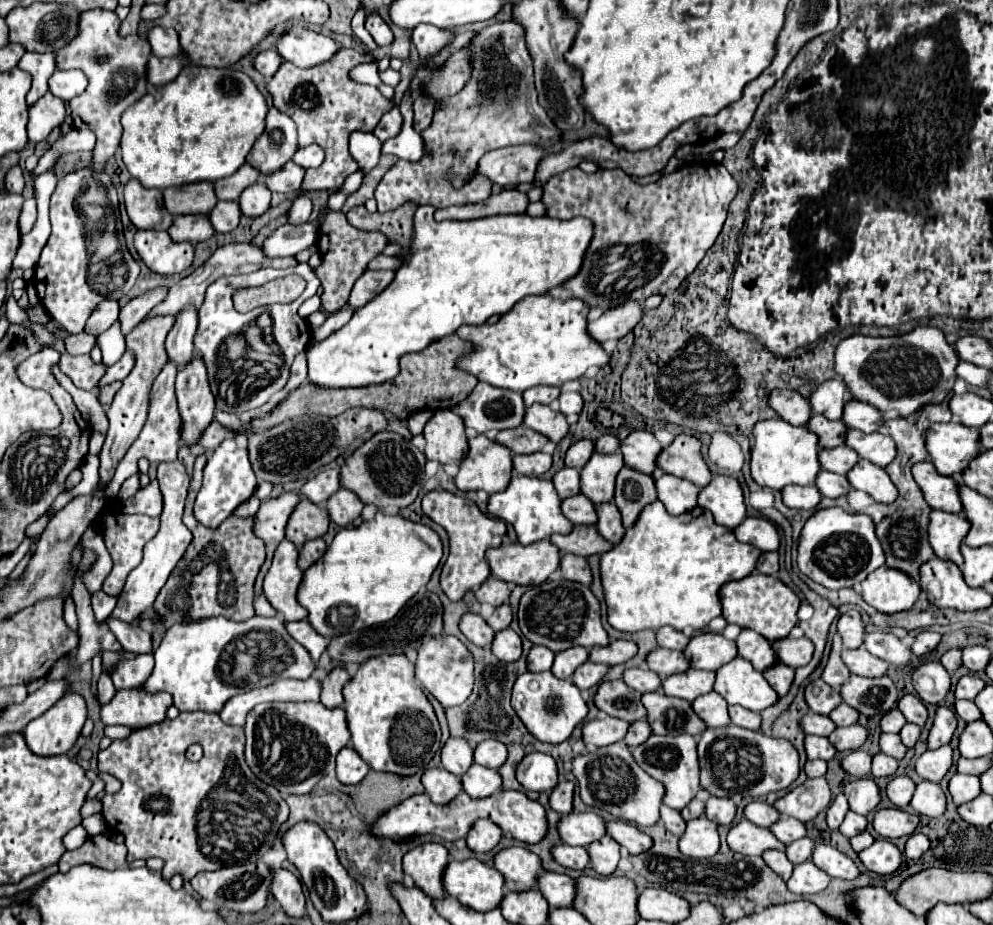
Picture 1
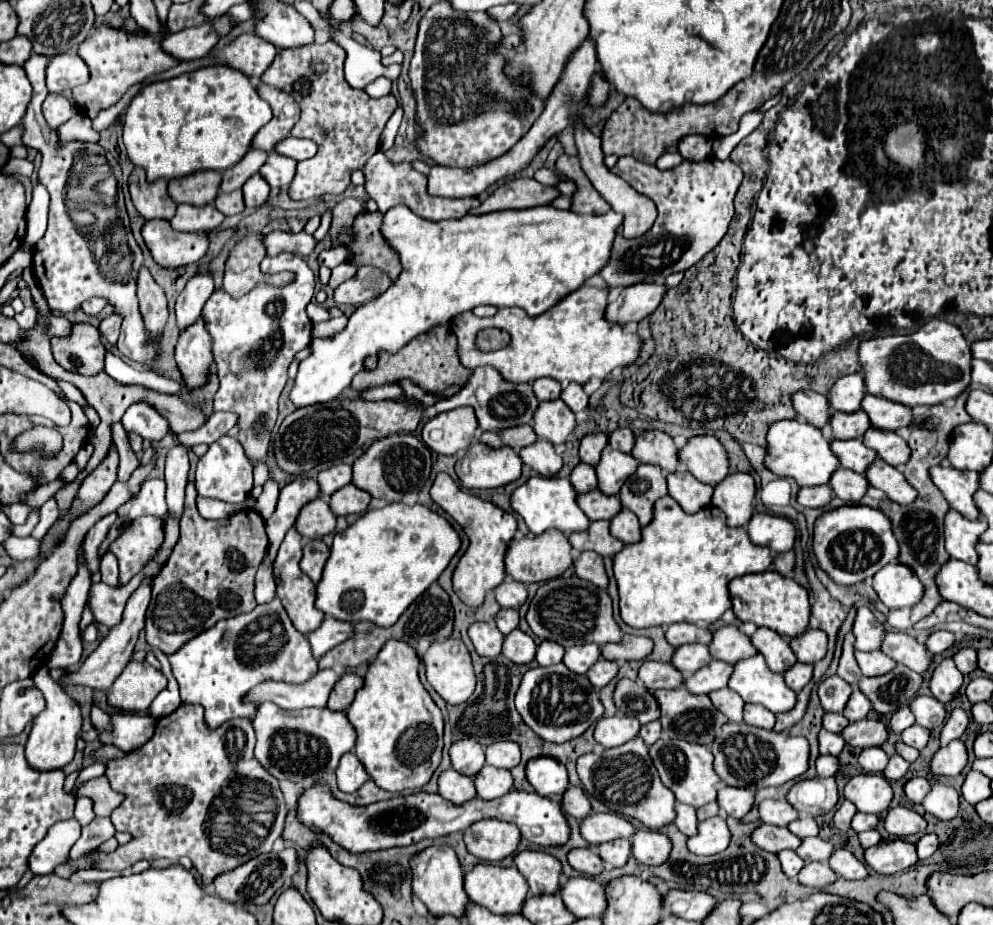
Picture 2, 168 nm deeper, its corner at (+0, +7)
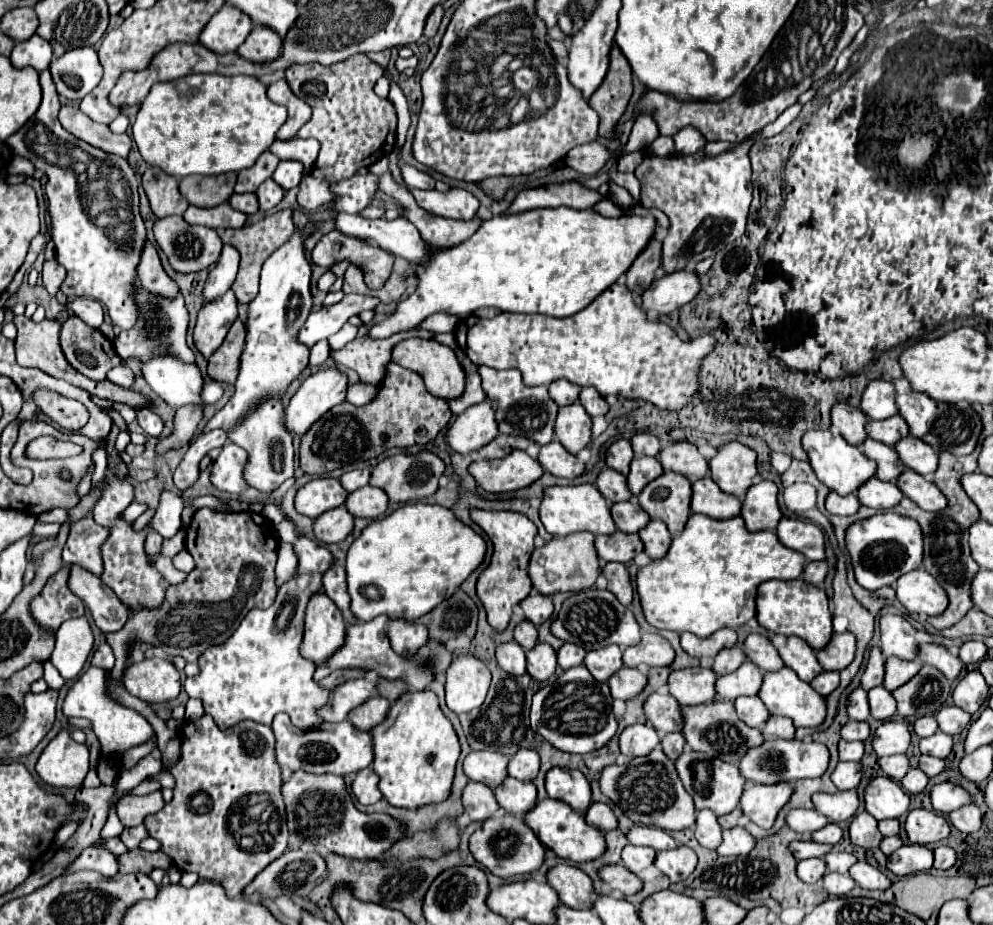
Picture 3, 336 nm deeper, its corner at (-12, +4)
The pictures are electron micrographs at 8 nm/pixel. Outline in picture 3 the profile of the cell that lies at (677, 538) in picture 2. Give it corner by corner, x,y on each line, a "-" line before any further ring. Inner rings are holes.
694,515
688,519
686,529
678,537
674,537
668,555
662,561
652,561
638,571
636,583
646,621
650,625
654,625
656,629
670,629
678,633
690,631
704,639
718,629
736,629
756,617
756,589
760,583
770,579
798,579
804,567
806,557
794,549
784,547
774,531
752,533
746,529
742,517
718,521
706,515

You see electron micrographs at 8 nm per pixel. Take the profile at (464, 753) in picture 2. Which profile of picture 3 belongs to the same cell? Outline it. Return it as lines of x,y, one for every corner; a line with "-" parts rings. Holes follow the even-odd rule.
472,751
464,759
464,773
470,781
484,783
490,789
496,789
508,777
506,771
508,757
494,751

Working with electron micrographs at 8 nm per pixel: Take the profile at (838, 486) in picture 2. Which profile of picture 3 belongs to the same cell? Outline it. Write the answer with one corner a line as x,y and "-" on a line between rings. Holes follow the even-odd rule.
874,479
858,489
858,499
862,505
872,509
890,509
904,499
904,493
898,489
896,483

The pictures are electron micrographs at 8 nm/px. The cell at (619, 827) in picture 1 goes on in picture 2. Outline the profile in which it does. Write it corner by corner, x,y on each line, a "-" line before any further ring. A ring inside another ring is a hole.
636,830
632,836
632,854
638,862
658,866
670,854
670,840
654,830

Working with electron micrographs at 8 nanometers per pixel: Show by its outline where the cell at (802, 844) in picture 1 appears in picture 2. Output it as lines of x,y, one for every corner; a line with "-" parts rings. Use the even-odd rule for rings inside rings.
808,836
808,838
802,838
802,844
798,846
796,854
804,860
804,862
826,862
832,854
832,844
822,840
820,836

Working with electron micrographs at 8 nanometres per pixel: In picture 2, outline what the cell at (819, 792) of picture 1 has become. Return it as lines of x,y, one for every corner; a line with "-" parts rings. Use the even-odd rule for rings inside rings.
810,778
796,782
786,800
800,816
818,816
830,812
838,802
834,778

